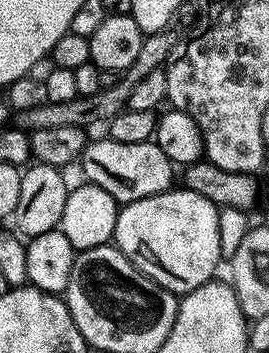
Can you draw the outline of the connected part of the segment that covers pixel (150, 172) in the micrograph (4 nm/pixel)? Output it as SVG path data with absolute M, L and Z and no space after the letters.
M102 136L98 142L90 141L81 153L79 167L85 173L86 183L103 188L119 204L150 198L174 189L173 170L175 164L159 148L156 141L127 144Z

